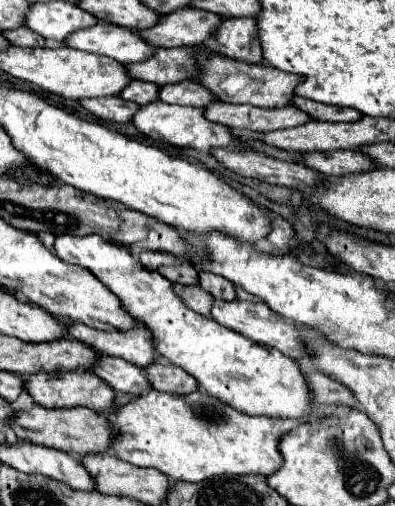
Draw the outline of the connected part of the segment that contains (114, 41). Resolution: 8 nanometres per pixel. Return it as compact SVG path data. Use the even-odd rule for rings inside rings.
M96 23L92 27L78 29L64 39L64 45L78 51L104 55L120 63L138 63L148 59L154 51L154 47L142 43L134 31L114 27L110 23Z

